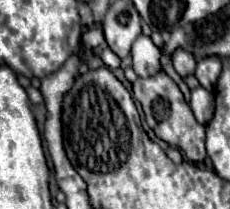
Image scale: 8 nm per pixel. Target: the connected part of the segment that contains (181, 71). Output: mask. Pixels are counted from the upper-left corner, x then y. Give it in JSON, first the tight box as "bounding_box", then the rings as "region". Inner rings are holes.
{"bounding_box":[172,51,196,77],"region":[[[176,51],[172,65],[180,77],[188,77],[188,75],[194,75],[196,59],[192,55],[186,55],[186,51]]]}

